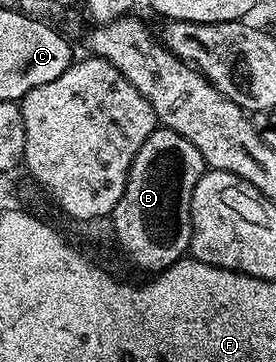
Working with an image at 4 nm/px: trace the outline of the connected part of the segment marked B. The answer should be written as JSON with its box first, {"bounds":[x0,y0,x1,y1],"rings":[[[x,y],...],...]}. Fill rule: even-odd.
{"bounds":[109,130,208,272],"rings":[[[156,130],[141,144],[127,173],[125,192],[109,216],[119,246],[140,266],[150,272],[162,272],[178,262],[191,249],[191,197],[197,180],[208,169],[207,162],[177,132]]]}

